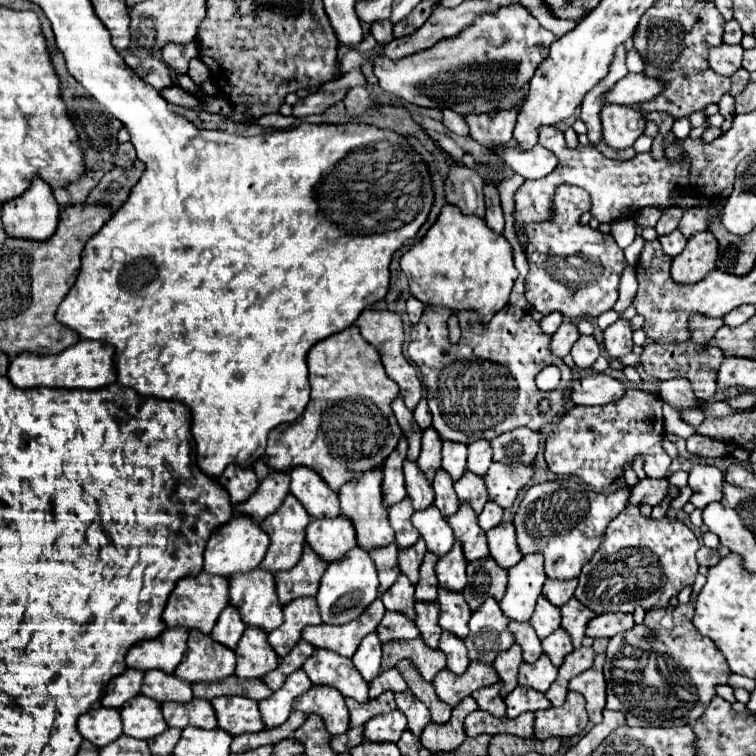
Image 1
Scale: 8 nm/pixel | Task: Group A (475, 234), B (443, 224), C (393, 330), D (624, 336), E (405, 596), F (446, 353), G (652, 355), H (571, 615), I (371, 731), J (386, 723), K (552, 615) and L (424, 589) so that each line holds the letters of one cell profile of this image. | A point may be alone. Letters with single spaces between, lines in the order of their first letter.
A B
C
D
E
F
G
H
I J
K
L

